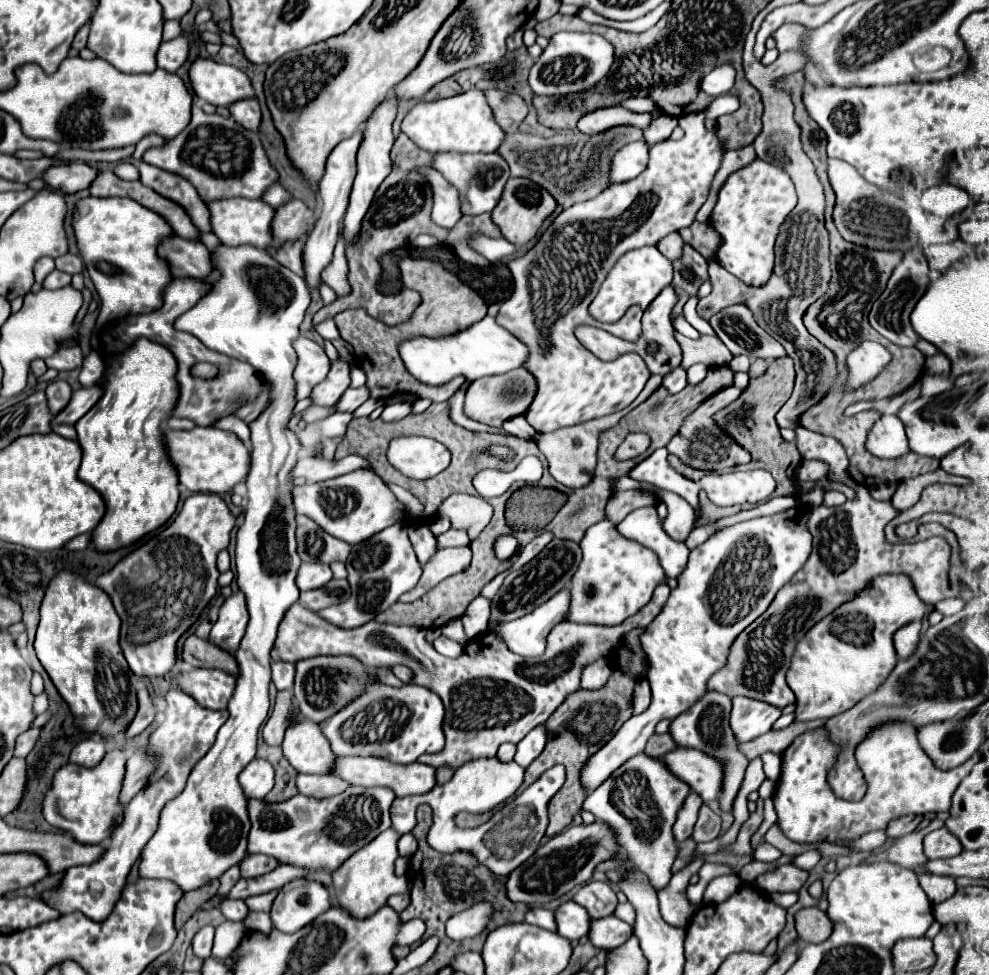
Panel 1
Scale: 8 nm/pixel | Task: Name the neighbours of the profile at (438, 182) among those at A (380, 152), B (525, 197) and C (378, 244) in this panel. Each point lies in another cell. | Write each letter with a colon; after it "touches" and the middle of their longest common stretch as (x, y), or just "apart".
A: apart
B: apart
C: touches (432, 199)

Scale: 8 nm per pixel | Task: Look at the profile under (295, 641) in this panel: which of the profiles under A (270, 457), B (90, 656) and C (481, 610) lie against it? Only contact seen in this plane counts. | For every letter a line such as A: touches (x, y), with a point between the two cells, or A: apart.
A: touches (277, 629)
B: apart
C: touches (479, 634)

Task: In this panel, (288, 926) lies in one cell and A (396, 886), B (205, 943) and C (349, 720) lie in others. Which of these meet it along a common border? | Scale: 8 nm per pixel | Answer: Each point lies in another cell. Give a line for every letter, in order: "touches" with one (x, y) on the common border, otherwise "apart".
A: touches (330, 894)
B: apart
C: apart

